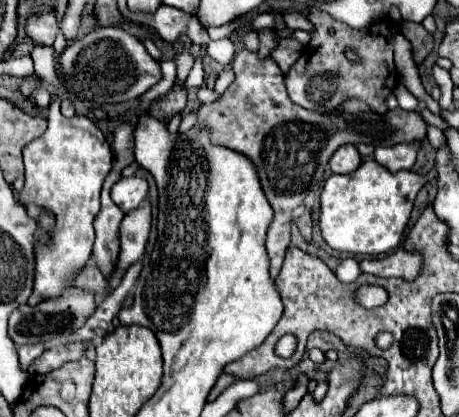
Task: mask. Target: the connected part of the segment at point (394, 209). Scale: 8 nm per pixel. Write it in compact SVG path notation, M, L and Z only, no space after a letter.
M366 160L352 174L332 174L322 190L320 228L330 248L352 254L386 254L400 246L408 226L416 194L424 186L424 178L412 170L390 172L376 160Z

